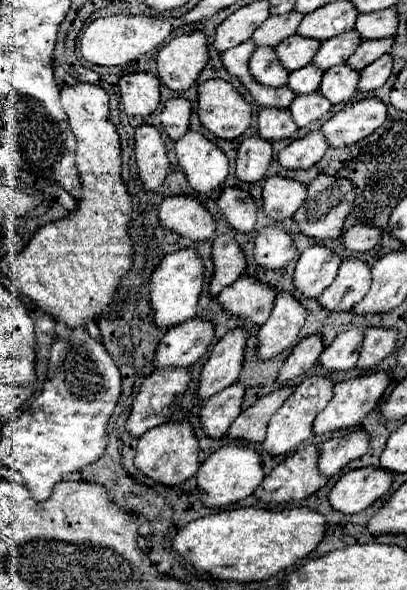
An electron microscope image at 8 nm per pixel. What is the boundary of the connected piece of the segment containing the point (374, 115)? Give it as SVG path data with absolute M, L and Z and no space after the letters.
M364 98L348 104L326 120L320 132L330 148L346 148L370 136L386 120L386 104L378 98Z

